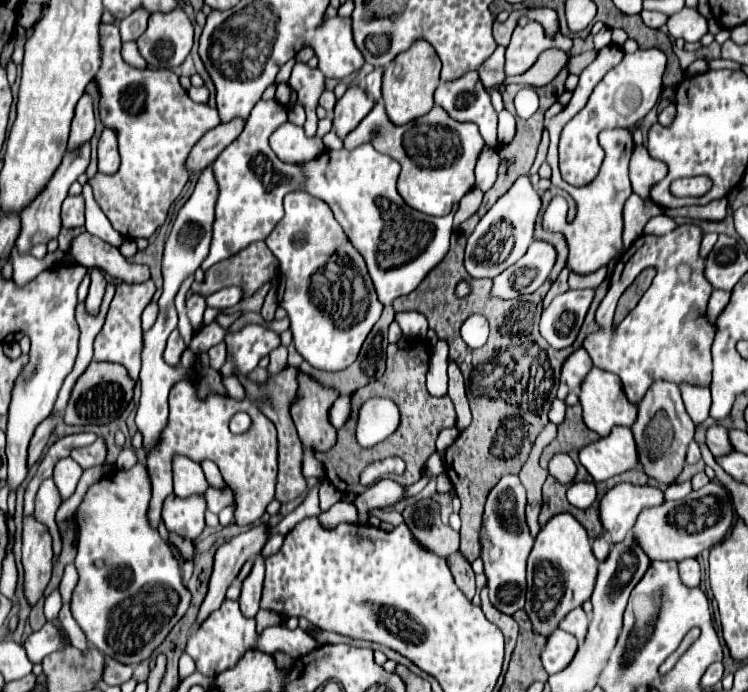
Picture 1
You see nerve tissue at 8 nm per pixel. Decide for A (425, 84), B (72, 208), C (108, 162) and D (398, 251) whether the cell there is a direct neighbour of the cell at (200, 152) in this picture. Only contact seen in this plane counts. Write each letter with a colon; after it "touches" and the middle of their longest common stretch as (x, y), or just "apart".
A: apart
B: apart
C: apart
D: touches (230, 142)

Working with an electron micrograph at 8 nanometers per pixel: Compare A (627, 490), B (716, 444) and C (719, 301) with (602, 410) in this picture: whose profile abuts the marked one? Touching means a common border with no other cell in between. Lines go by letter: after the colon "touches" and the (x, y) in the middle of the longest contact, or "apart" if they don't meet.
A: apart
B: apart
C: apart

